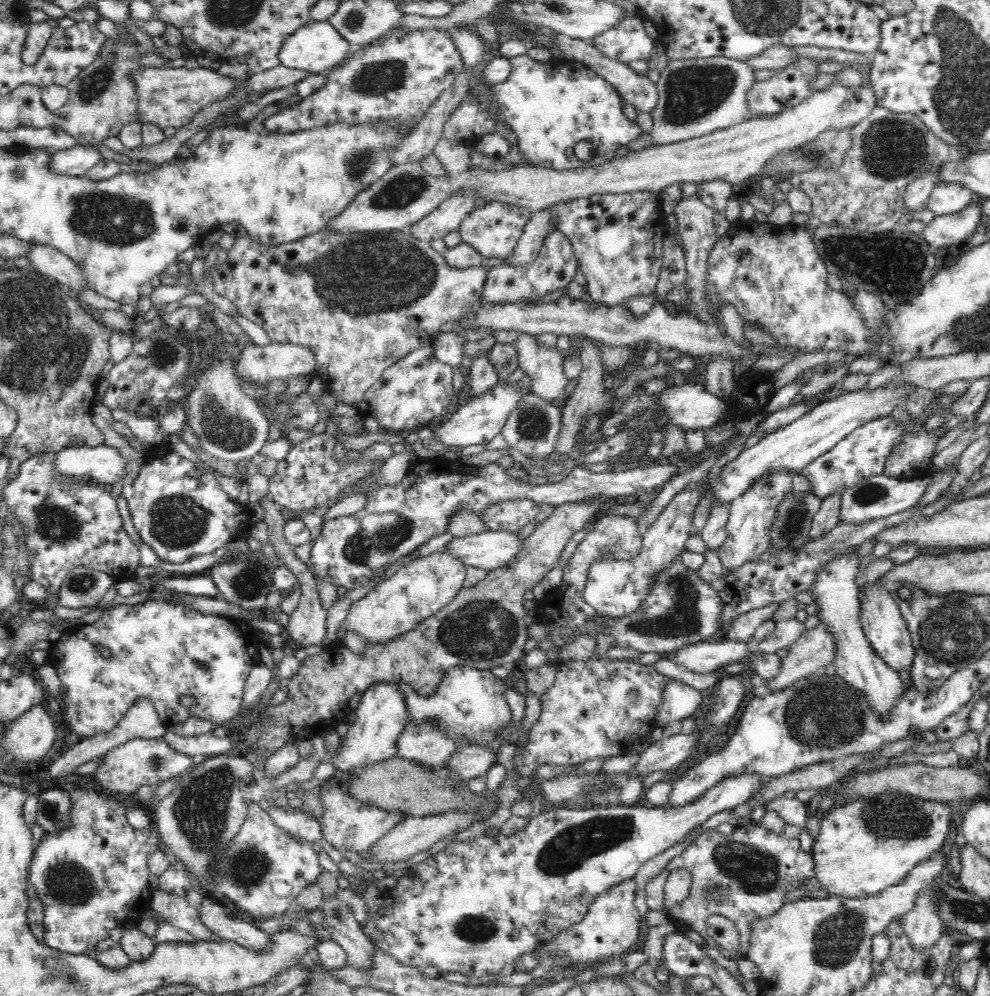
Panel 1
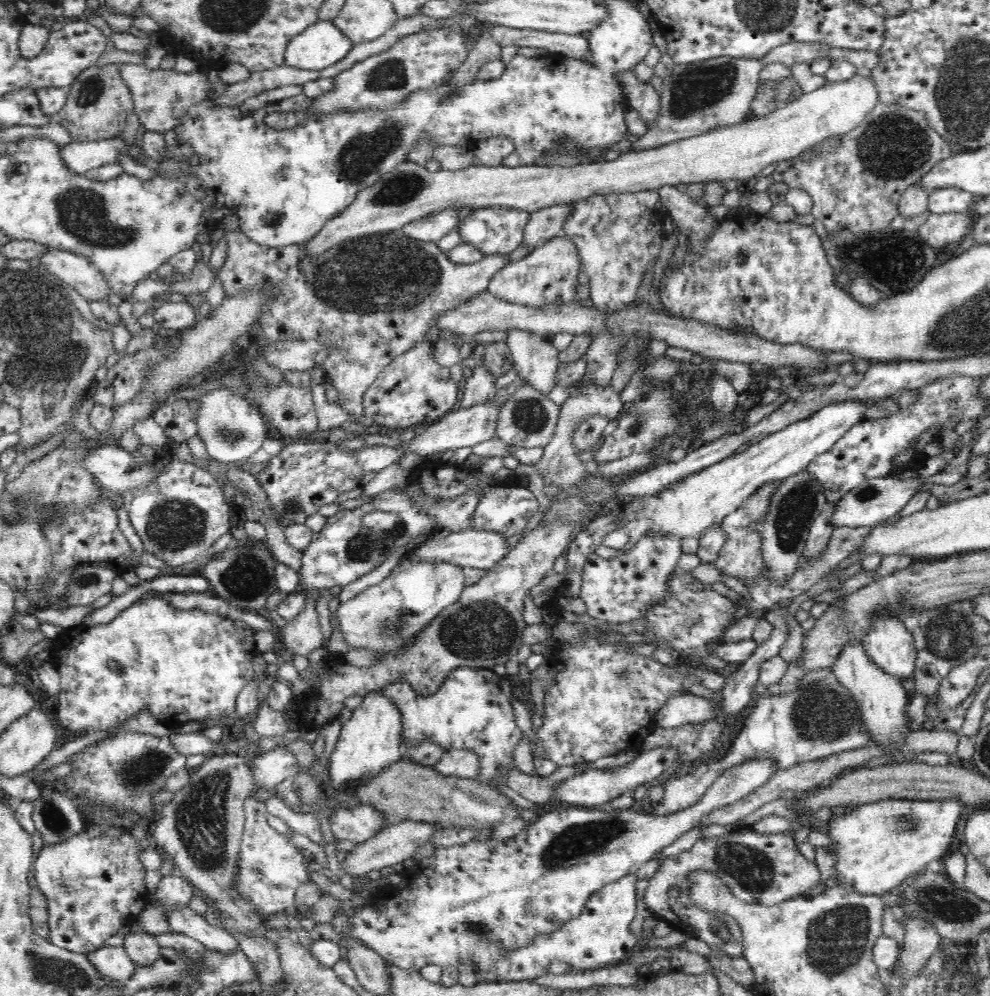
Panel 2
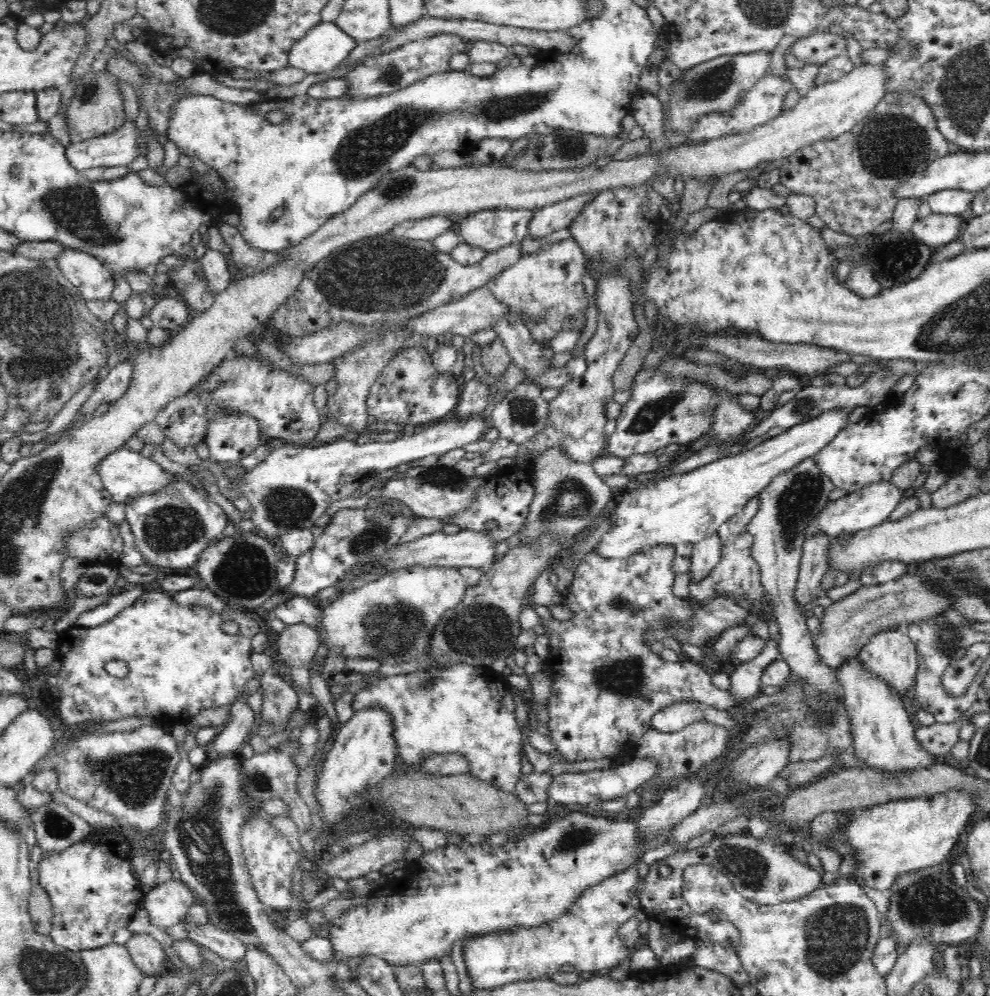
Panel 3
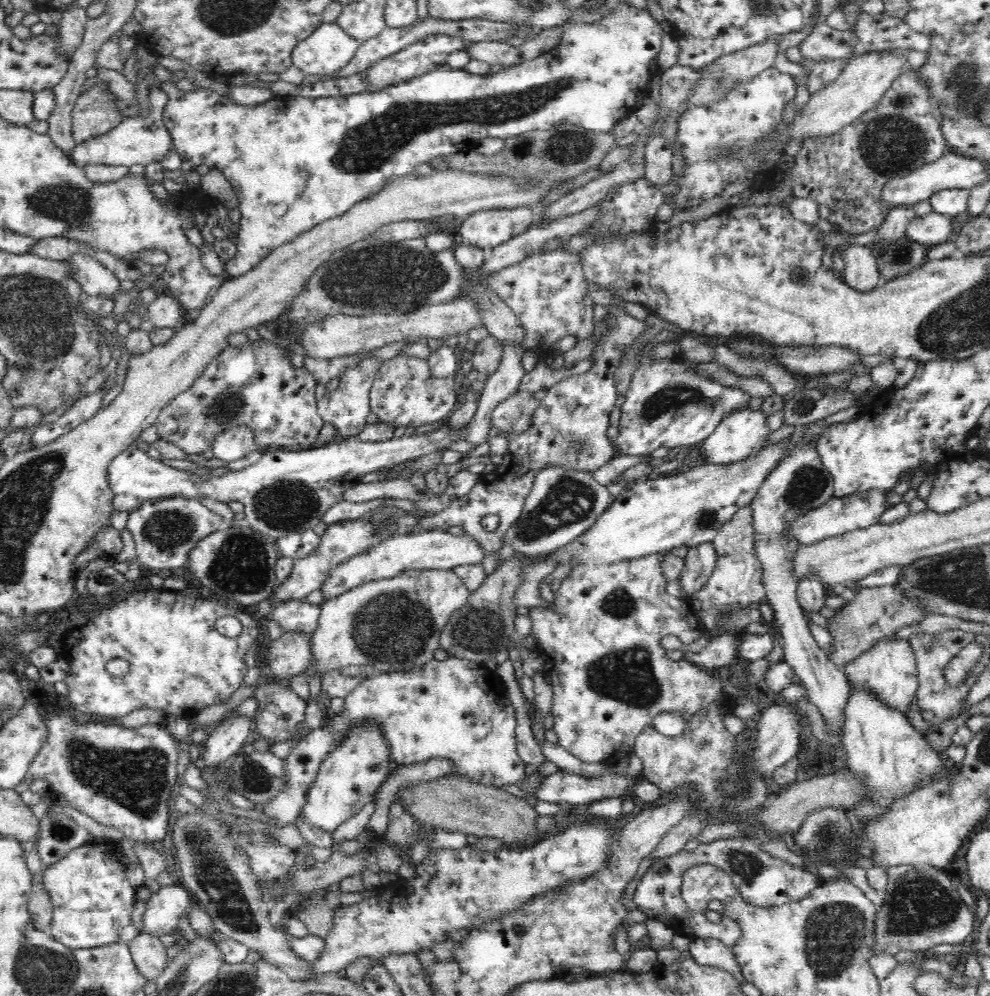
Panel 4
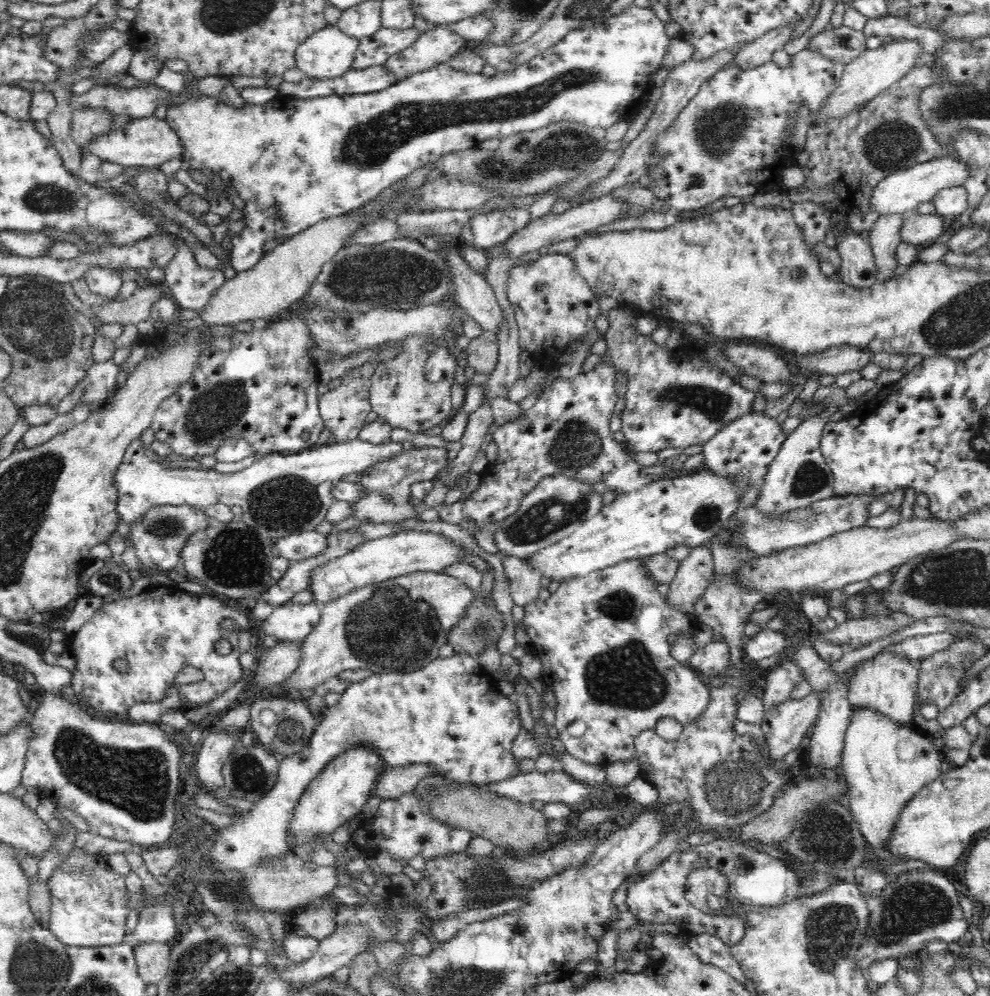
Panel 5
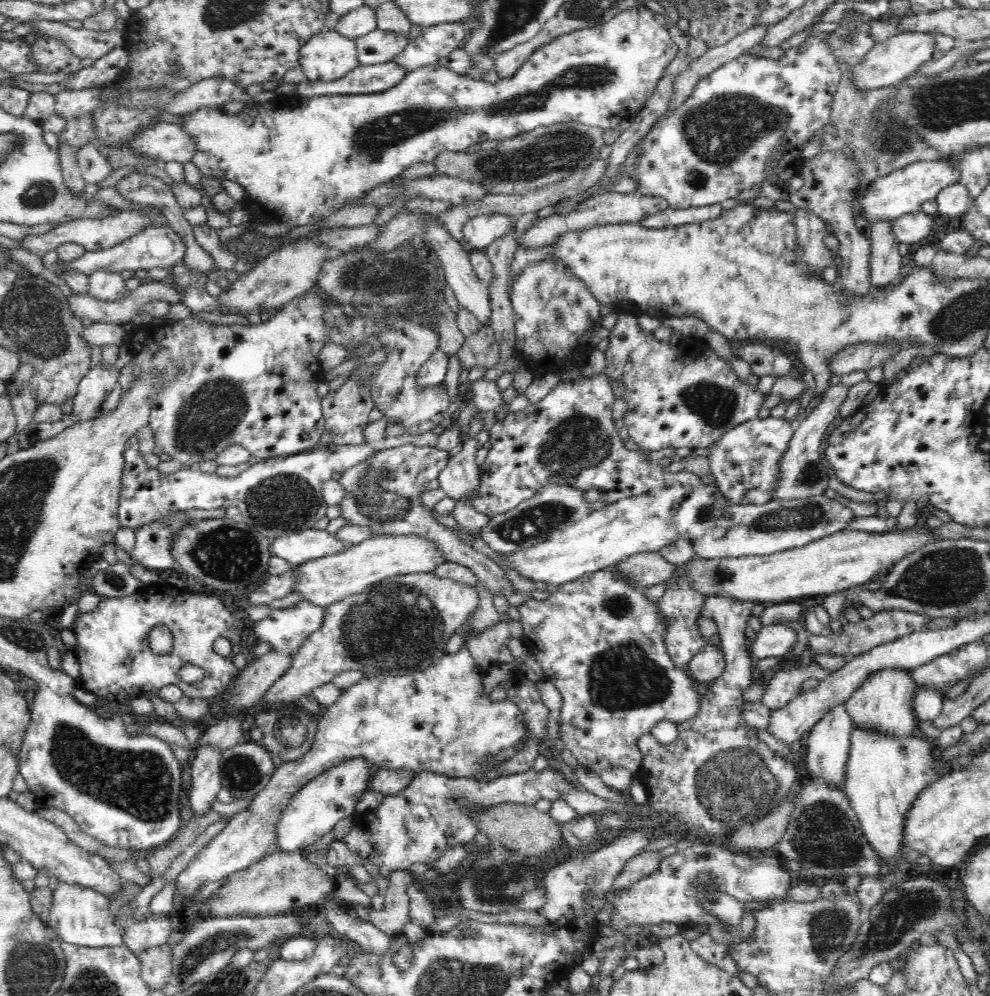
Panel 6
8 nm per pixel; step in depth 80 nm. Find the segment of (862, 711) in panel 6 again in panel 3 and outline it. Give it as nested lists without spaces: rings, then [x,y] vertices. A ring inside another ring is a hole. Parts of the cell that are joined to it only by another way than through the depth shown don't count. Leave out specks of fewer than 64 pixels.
[[[900,629],[882,630],[865,644],[858,655],[863,668],[874,673],[875,677],[889,685],[900,697],[915,685],[919,667],[918,653],[915,642],[907,632],[900,632]]]

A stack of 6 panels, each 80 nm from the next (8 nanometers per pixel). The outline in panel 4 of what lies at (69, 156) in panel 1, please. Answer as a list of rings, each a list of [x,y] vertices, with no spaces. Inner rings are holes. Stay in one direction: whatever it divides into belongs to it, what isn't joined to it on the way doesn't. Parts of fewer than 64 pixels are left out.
[[[154,81],[149,96],[151,111],[148,116],[127,117],[106,134],[86,140],[82,144],[76,144],[70,154],[70,160],[80,168],[89,164],[106,166],[132,166],[132,164],[147,164],[154,160],[162,160],[168,150],[175,148],[168,129],[164,126],[163,112],[168,100],[168,95],[161,89],[160,83]]]

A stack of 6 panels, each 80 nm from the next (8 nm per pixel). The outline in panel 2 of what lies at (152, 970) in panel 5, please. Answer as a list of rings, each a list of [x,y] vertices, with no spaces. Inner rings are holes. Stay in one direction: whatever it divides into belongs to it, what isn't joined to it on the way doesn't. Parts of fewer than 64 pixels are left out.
[[[129,931],[124,936],[123,948],[135,965],[152,965],[158,958],[161,947],[155,936],[146,931]]]

